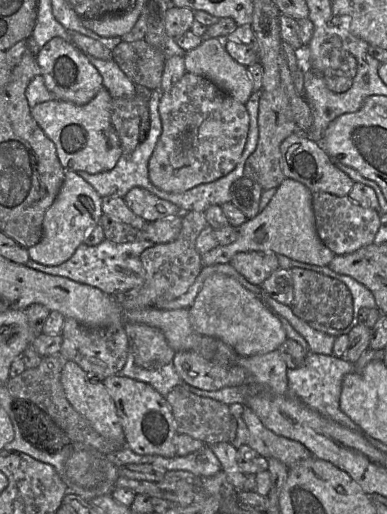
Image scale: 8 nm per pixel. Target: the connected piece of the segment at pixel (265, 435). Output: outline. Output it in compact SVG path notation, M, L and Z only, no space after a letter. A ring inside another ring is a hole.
M248 406L244 407L241 417L247 426L246 444L266 459L275 458L290 468L313 456L300 442L277 435L265 427Z

